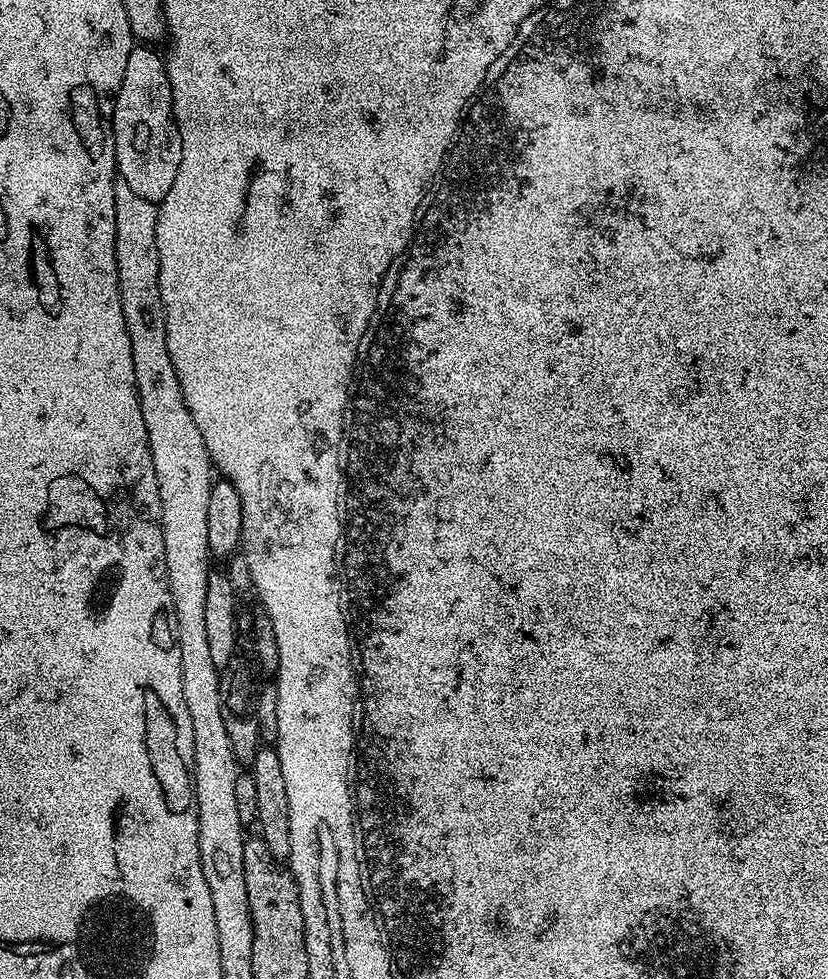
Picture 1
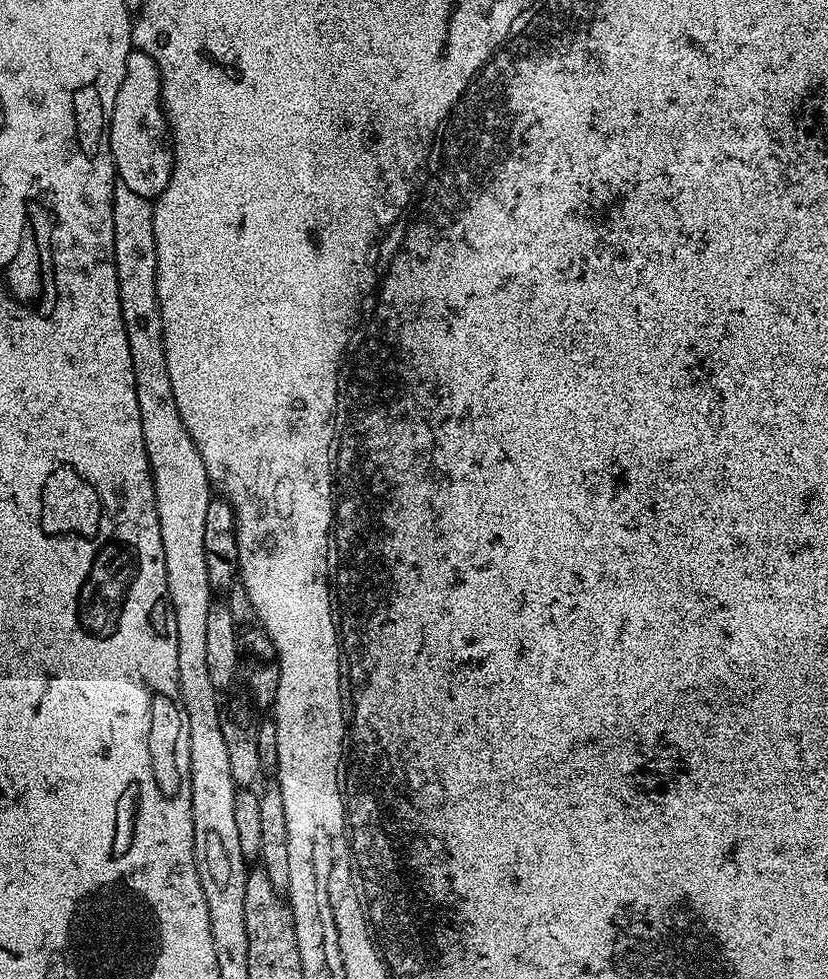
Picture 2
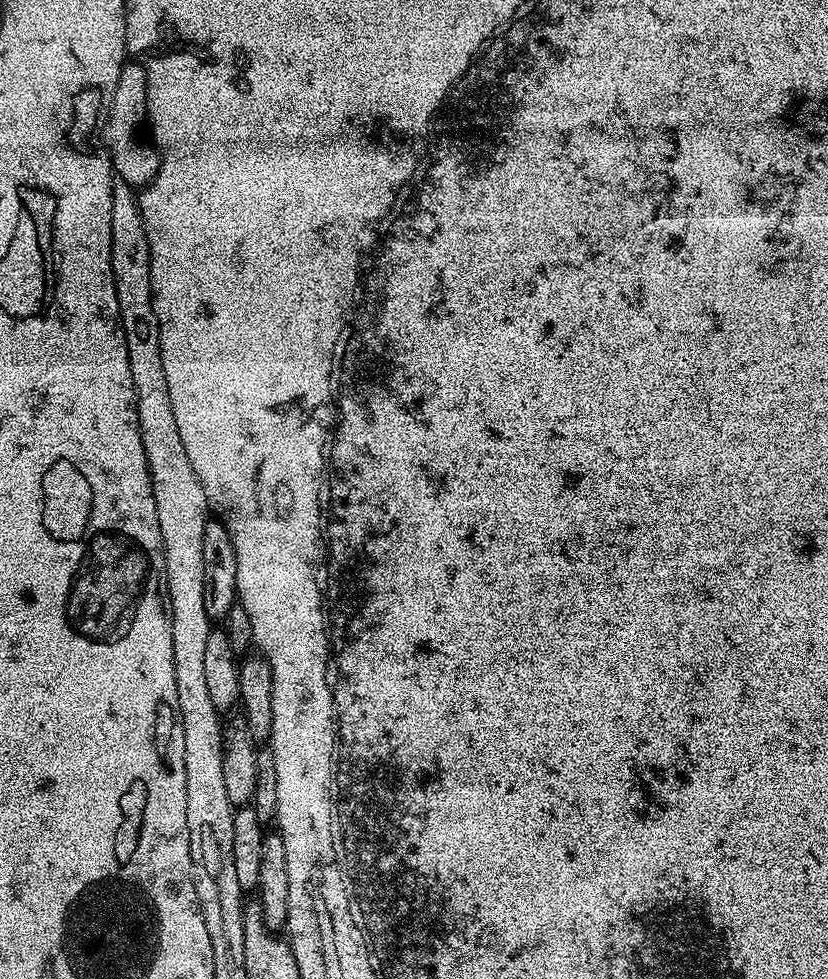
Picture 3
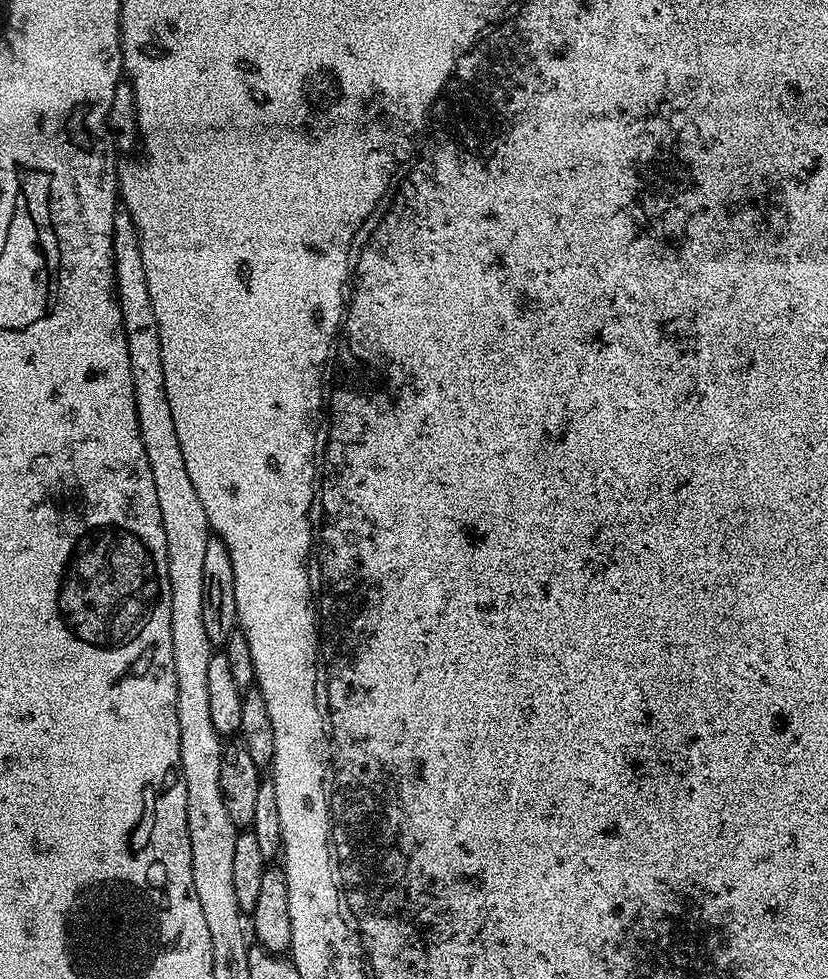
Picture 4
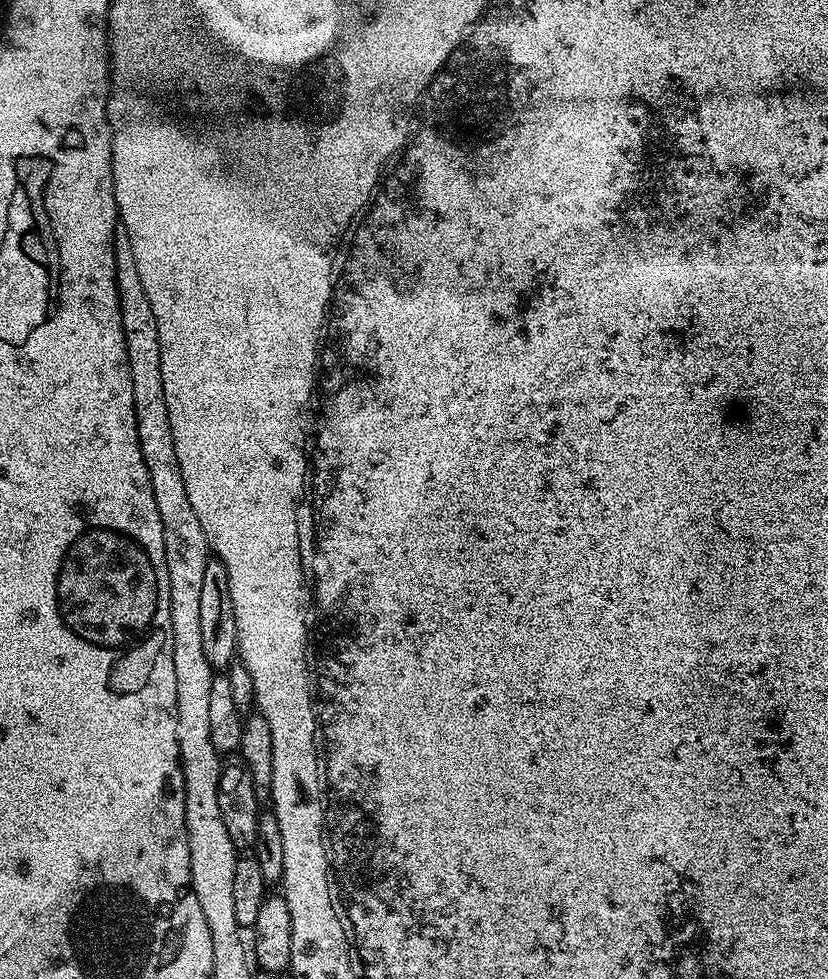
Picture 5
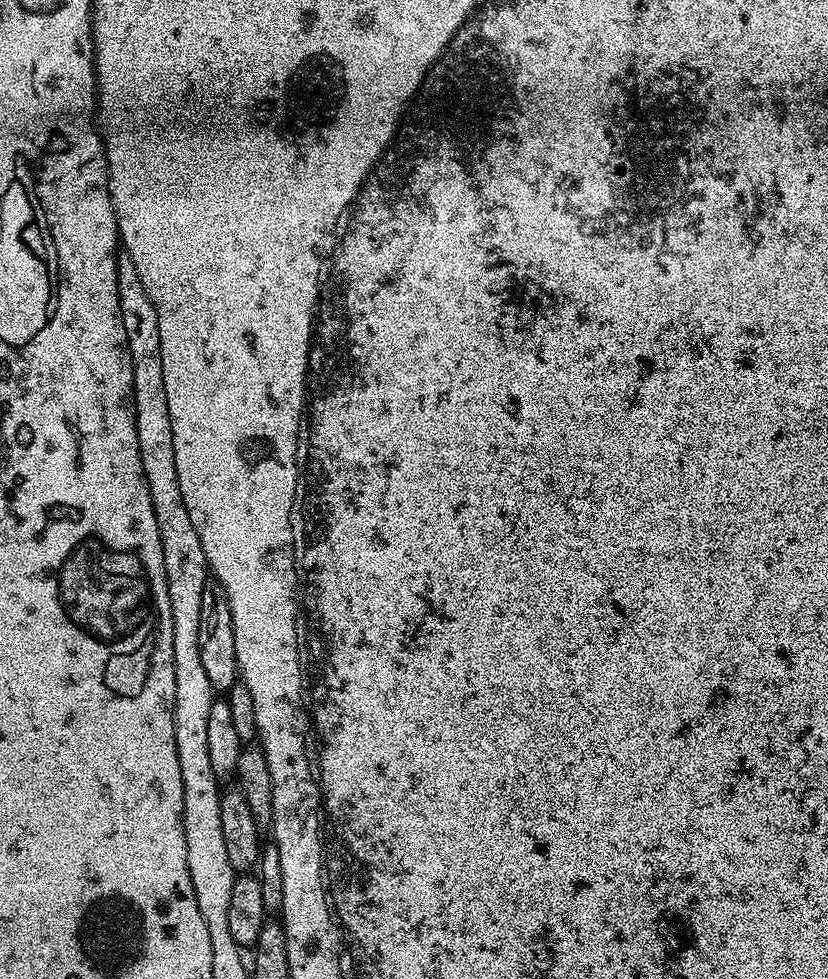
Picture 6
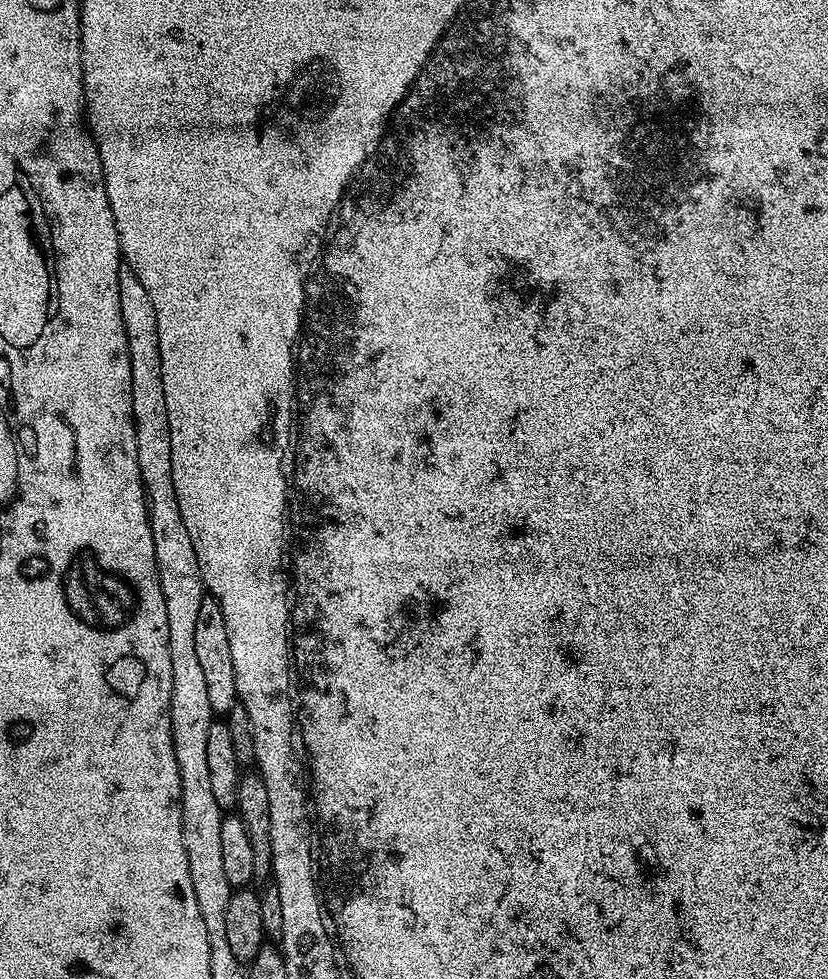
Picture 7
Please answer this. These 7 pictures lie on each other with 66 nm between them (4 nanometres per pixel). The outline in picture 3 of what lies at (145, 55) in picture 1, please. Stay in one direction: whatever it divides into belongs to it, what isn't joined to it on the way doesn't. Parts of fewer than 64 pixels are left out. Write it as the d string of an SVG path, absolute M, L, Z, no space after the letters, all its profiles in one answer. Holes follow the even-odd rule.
M133 60L125 61L122 73L118 76L114 98L106 112L106 119L101 127L104 145L109 151L115 175L133 188L144 188L152 183L160 169L160 156L155 147L149 142L138 138L147 119L148 103L146 102L145 70Z

